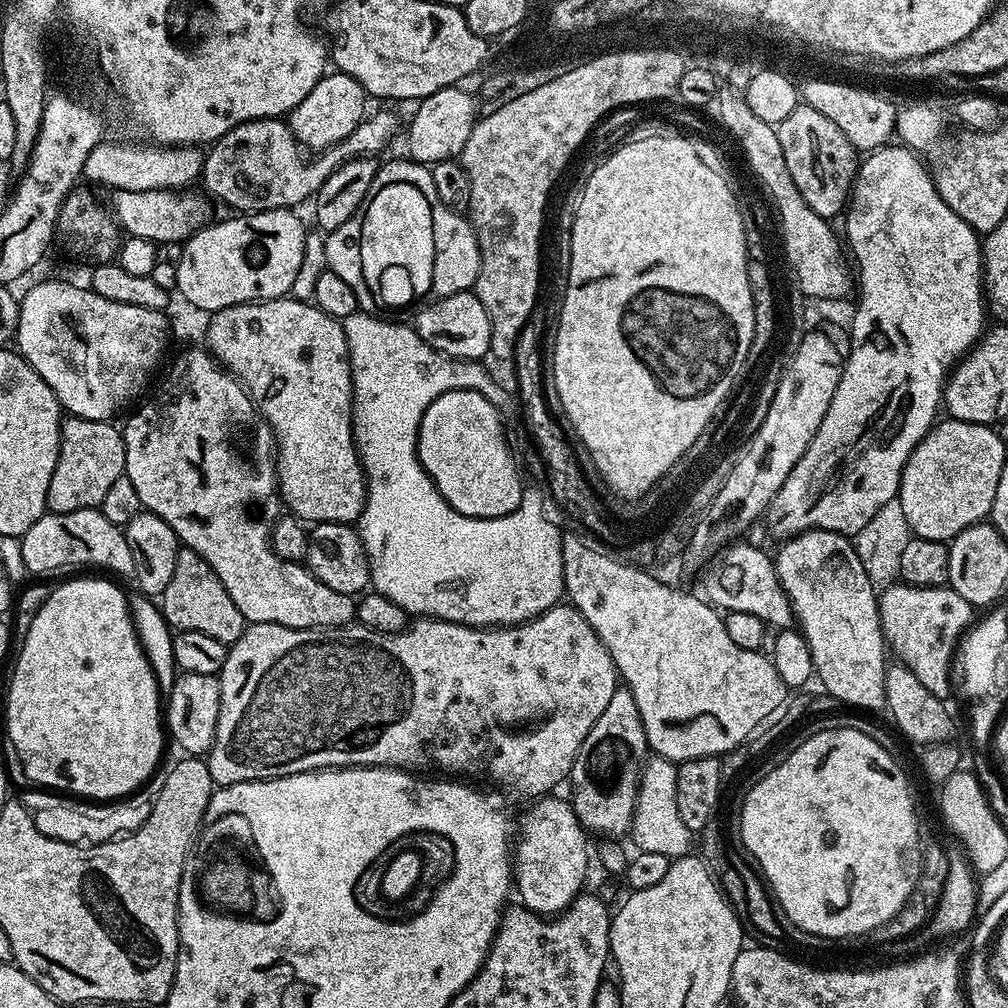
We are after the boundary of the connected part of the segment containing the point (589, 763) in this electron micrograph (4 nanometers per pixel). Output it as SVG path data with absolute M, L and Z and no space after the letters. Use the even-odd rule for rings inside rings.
M618 686L614 690L614 698L610 698L606 710L602 710L586 741L579 747L568 779L569 785L572 784L570 803L585 831L596 832L606 838L620 838L631 829L647 754L645 728L642 714L638 714L638 702L634 702L634 694L628 687Z

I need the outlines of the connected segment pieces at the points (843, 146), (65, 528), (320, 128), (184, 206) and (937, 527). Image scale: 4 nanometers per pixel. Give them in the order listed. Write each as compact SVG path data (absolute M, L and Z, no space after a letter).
M803 102L797 103L793 112L786 114L786 118L781 120L776 133L782 142L782 154L786 158L786 170L790 170L790 178L794 178L794 186L798 186L798 194L806 198L806 206L814 210L814 214L825 218L833 218L845 211L846 205L852 194L852 183L856 181L856 169L858 167L858 153L852 147L852 143L830 122L830 118L818 114L814 106Z
M99 508L74 510L73 512L48 512L24 536L19 537L25 573L40 578L43 572L56 572L59 568L105 568L113 577L135 577L134 554L130 554L130 542L126 542L124 529L110 522Z
M329 71L291 112L291 130L296 139L309 150L323 150L334 146L342 142L342 138L349 136L364 119L364 100L366 101L366 93L358 81L347 76L345 72Z
M124 190L111 193L110 211L119 227L127 235L153 240L158 246L183 242L213 219L213 201L203 191Z
M951 418L933 424L926 438L906 458L900 479L900 511L906 516L911 535L950 542L962 530L987 521L994 494L998 494L998 477L1006 463L1004 448L1006 442L995 427Z

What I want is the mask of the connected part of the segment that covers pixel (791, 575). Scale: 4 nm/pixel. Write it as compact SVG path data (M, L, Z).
M813 528L811 532L800 532L797 536L791 536L779 547L780 549L774 552L776 573L782 590L792 604L792 614L798 621L799 631L803 632L810 646L815 679L820 679L821 686L834 699L849 704L852 707L849 709L883 709L886 704L886 641L880 621L880 602L874 581L866 574L866 570L862 570L862 558L858 558L855 543L837 532Z

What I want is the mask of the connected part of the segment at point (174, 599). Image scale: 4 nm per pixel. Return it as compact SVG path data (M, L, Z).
M181 547L178 562L174 562L174 575L170 577L166 590L160 593L158 605L172 630L198 630L198 634L218 638L218 642L229 646L244 633L246 627L242 610L234 606L230 594L226 594L226 586L218 582L218 574L214 574L214 570L210 570L208 563L192 548Z

